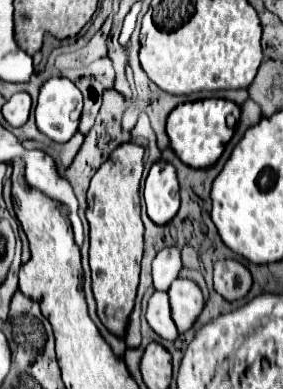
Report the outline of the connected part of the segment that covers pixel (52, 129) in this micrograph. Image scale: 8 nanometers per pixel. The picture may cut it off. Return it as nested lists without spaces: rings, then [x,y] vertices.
[[[53,77],[43,83],[35,107],[37,127],[55,143],[67,143],[75,133],[81,117],[83,97],[65,77]]]

